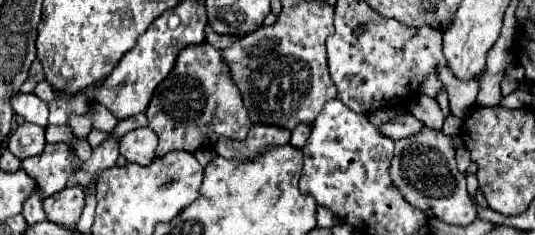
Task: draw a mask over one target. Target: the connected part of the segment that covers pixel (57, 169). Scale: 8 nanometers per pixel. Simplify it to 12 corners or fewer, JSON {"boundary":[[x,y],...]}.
{"boundary":[[46,143],[22,161],[44,195],[62,191],[74,175],[66,143]]}

